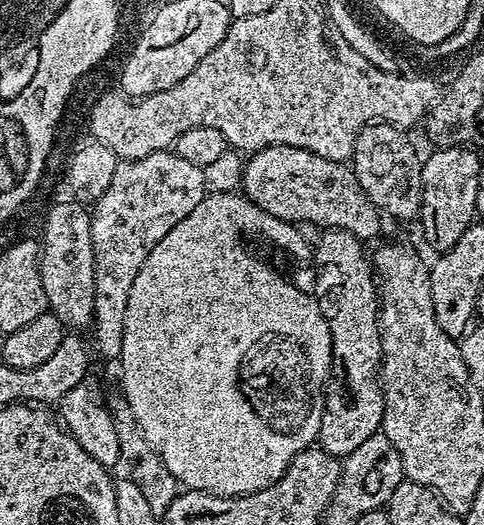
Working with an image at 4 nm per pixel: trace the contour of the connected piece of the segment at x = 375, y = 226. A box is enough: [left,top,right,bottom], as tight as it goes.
[242,145,383,243]

